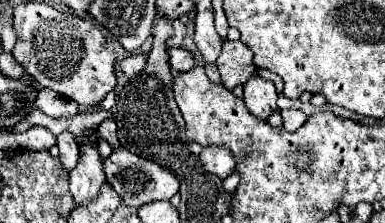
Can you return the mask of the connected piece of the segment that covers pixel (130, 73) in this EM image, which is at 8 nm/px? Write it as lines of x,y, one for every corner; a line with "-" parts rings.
130,55
126,59
120,61
120,69
126,77
134,77
136,73
140,73
146,65
146,57
144,55

